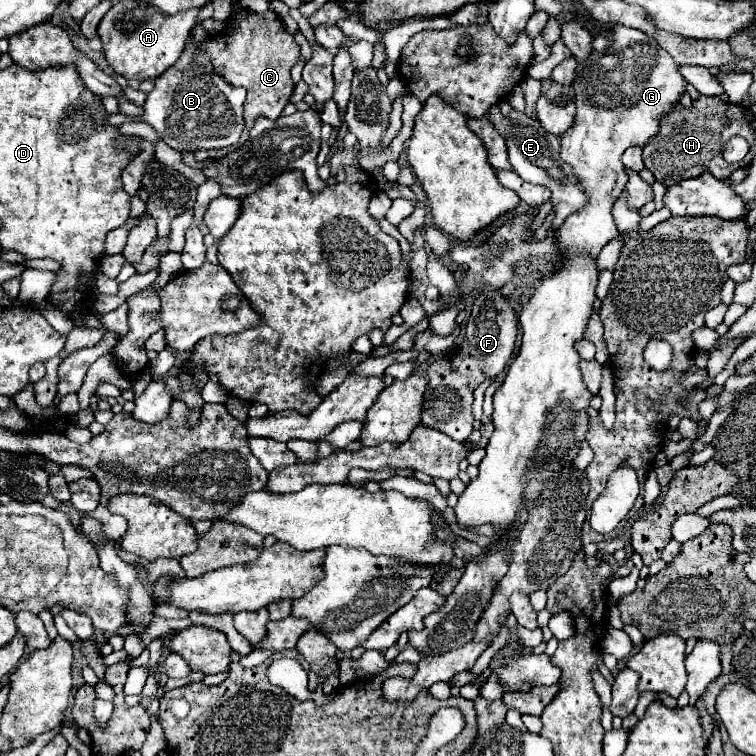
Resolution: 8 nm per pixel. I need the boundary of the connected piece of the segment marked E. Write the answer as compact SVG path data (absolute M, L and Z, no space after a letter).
M490 107L486 111L486 117L492 119L492 125L498 131L502 131L504 141L508 145L508 159L512 163L512 169L524 181L548 187L552 191L552 211L554 211L552 229L558 229L562 225L562 221L572 211L578 211L588 201L586 195L584 195L584 191L576 185L576 177L574 175L564 177L564 161L558 157L558 147L560 147L558 137L554 137L552 133L544 131L538 121L530 119L526 113L516 111L516 109L512 109L508 115L502 115L500 107Z

